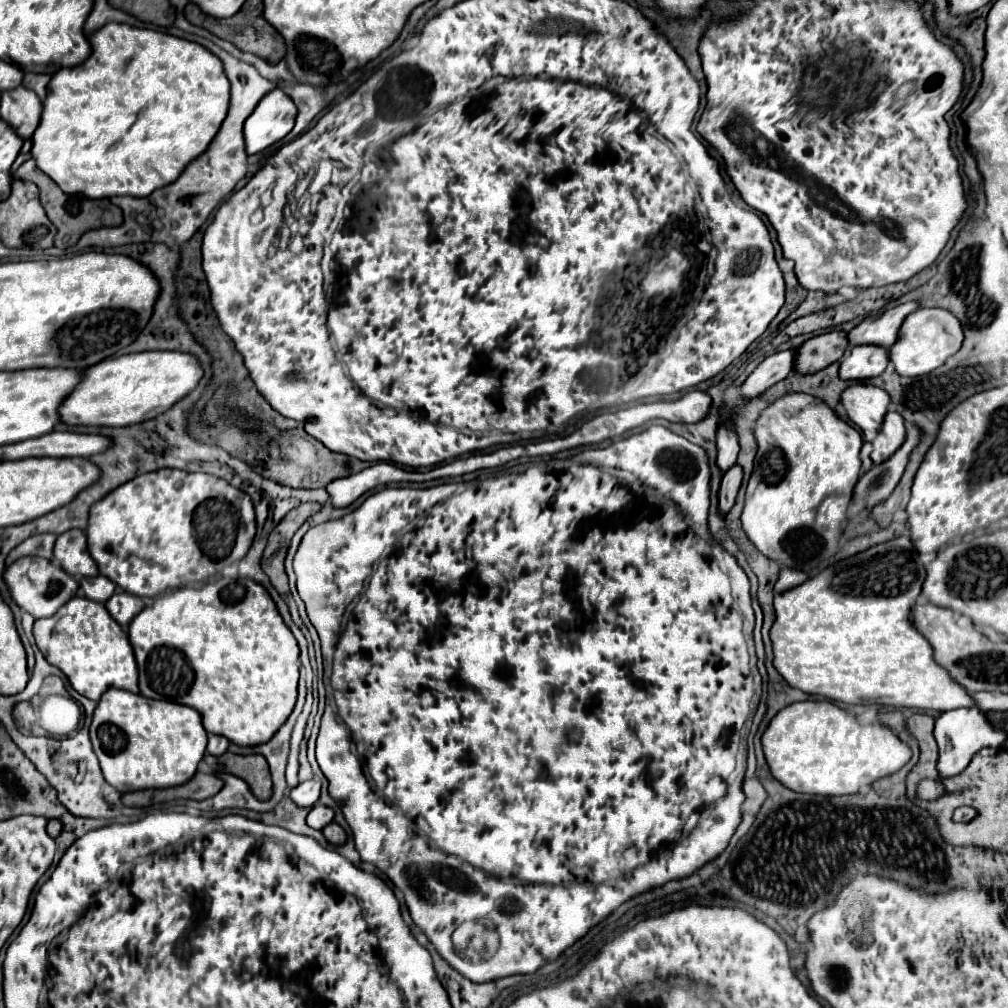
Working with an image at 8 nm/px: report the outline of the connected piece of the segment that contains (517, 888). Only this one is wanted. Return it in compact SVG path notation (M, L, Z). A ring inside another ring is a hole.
M654 425L654 427L648 427L648 429L646 429L646 431L642 431L642 433L636 433L636 435L630 435L630 437L626 437L626 439L620 439L620 441L616 441L616 443L612 443L612 445L608 445L608 447L606 447L606 448L603 448L603 449L592 449L592 448L585 448L585 449L583 449L583 450L582 450L582 451L581 451L581 452L580 452L580 453L578 453L578 454L576 454L576 455L574 455L574 456L572 456L572 457L568 457L568 458L566 458L566 459L550 459L550 461L538 461L538 463L534 463L534 465L528 465L528 467L524 467L524 469L522 469L522 471L516 471L516 470L502 470L502 471L499 471L499 472L497 472L497 473L496 473L496 476L494 476L494 475L488 475L488 476L485 476L485 475L480 475L480 476L479 476L479 477L477 477L477 478L476 478L476 479L474 479L474 480L472 480L472 481L468 481L468 482L466 482L466 481L461 481L461 482L458 482L458 483L443 483L443 484L441 484L441 485L438 485L438 487L430 487L430 489L410 489L410 487L409 487L409 486L405 486L405 487L396 487L396 489L384 489L384 491L378 491L378 493L374 493L374 495L370 495L370 497L368 497L368 499L366 499L366 501L364 501L364 503L362 503L362 505L360 505L360 507L358 507L358 509L354 509L354 511L352 511L352 513L348 513L348 515L344 515L344 517L340 517L340 519L332 519L332 523L320 523L320 527L312 527L312 529L308 529L308 531L306 531L306 535L304 535L304 537L302 537L302 543L300 543L300 547L298 547L298 551L296 551L296 555L294 555L294 571L296 571L296 587L298 587L298 595L300 595L300 599L302 599L302 601L304 601L304 605L306 605L306 613L308 613L308 617L310 617L310 622L311 622L311 623L312 623L312 625L313 625L313 626L314 626L314 627L315 627L315 629L316 629L316 631L317 631L317 633L318 633L318 636L319 636L319 639L320 639L320 643L321 643L321 652L322 652L322 658L323 658L323 668L324 668L324 680L327 680L327 679L330 679L330 677L331 677L331 674L332 674L332 679L330 679L330 681L332 681L332 689L334 689L334 699L336 699L336 705L338 705L338 715L340 715L340 717L342 717L342 719L344 719L344 721L342 721L342 719L340 719L340 717L338 717L338 715L336 715L336 705L334 705L334 703L332 703L332 697L328 697L328 699L326 699L326 711L324 711L324 717L322 717L322 727L320 727L320 733L318 733L318 739L316 739L316 759L318 759L318 765L320 765L320 769L322 769L322 773L324 773L324 777L326 777L326 779L328 779L328 783L330 783L330 785L328 785L328 793L330 793L330 795L332 795L332 799L334 799L334 801L336 801L336 803L338 803L338 805L340 805L340 809L342 809L342 813L344 813L344 817L346 817L346 821L348 821L348 825L350 825L350 829L352 829L352 833L354 833L354 831L356 831L356 835L354 835L354 843L356 843L356 851L358 851L358 853L360 853L360 859L362 859L362 861L364 861L364 863L372 863L372 865L374 865L374 867L378 867L378 869L380 869L380 871L382 871L382 873L384 873L384 875L388 875L388 879L390 879L390 881L392 881L392 883L394 883L394 885L396 885L396 887L398 887L398 889L402 889L402 893L404 893L404 897L406 897L406 905L408 905L408 911L410 911L410 915L412 915L412 919L414 919L414 923L416 923L416 925L418 925L418 927L420 927L420 929L422 929L422 931L424 931L424 935L426 935L426 937L428 937L428 941L430 941L430 943L432 943L432 945L434 945L434 949L436 949L436 951L438 951L438 953L440 953L440 957L442 957L442 959L444 959L444 961L446 961L446 963L450 963L450 967L456 967L456 971L460 971L460 973L462 973L462 975L464 975L464 977L466 977L466 979L472 979L472 983L490 983L490 981L496 981L496 979L502 979L502 977L510 977L510 975L528 975L528 973L536 973L536 971L538 971L538 969L540 969L540 967L542 967L542 965L546 965L546 963L552 963L552 961L556 961L556 959L558 959L558 957L560 957L560 955L562 955L562 953L564 953L564 951L566 951L566 949L568 949L568 947L572 947L572 945L574 945L574 943L576 943L576 941L580 941L580 939L582 939L582 937L584 937L584 935L588 935L588 931L590 931L590 929L592 929L592 927L596 927L596 925L598 925L598 923L602 923L602 921L604 921L604 919L606 919L606 917L610 917L610 915L612 915L612 913L614 913L614 911L616 911L616 909L618 909L618 907L620 907L620 905L622 905L622 903L626 903L626 901L630 901L630 899L632 899L632 897L636 897L636 895L640 895L640 893L646 893L646 891L650 891L650 889L658 889L658 887L664 887L664 885L666 885L666 883L668 883L668 881L680 881L680 879L686 879L686 877L690 877L690 875L694 875L694 873L696 873L696 871L698 871L698 869L702 869L702 867L704 867L704 865L706 865L706 863L712 863L712 861L714 861L714 859L718 859L718 857L720 857L720 853L722 853L722 851L724 851L724 849L726 849L726 847L728 847L728 843L730 843L730 839L732 839L732 835L734 835L734 833L736 833L736 827L738 827L738 825L740 825L740 815L742 815L742 803L744 803L744 791L742 791L742 779L744 779L744 771L746 771L746 761L740 761L740 763L738 763L738 765L736 765L736 757L737 757L737 755L738 755L738 752L739 752L739 751L741 751L741 750L743 750L743 749L746 749L746 748L747 748L747 747L746 747L746 746L747 746L747 743L746 743L746 740L747 740L747 736L748 736L748 735L749 735L749 733L750 733L750 727L751 727L751 723L752 723L752 719L753 719L753 715L754 715L754 713L755 713L755 711L756 711L756 709L757 709L757 706L758 706L758 704L759 704L759 701L760 701L760 698L761 698L761 695L762 695L762 678L761 678L761 676L760 676L760 674L759 674L759 671L758 671L758 669L757 669L757 666L756 666L756 661L757 661L757 659L756 659L756 653L755 653L755 646L754 646L754 640L753 640L753 631L754 631L754 627L755 627L755 615L746 615L746 619L744 619L744 617L742 617L742 613L740 613L740 609L738 609L738 601L742 601L742 605L744 605L744 607L748 607L748 609L752 609L752 613L754 613L754 610L753 610L753 608L752 608L752 597L751 597L751 593L736 593L736 597L738 597L738 599L734 599L734 597L732 597L732 591L730 591L730 579L728 579L728 577L726 577L726 575L724 575L724 573L722 573L722 571L720 571L720 567L718 567L718 565L716 565L716 559L714 559L714 555L712 555L712 543L710 543L710 541L708 541L708 537L710 537L710 535L706 535L706 531L709 531L709 528L708 528L708 514L709 514L709 509L710 509L710 463L708 463L708 455L706 455L706 451L704 451L704 449L702 449L702 447L698 447L698 445L694 445L694 443L690 443L690 441L686 441L686 439L684 439L684 437L680 437L680 435L676 435L676 433L672 433L672 431L670 431L670 429L666 429L666 427L660 427L660 425ZM680 459L692 459L692 463L700 463L700 465L690 465L690 463L688 463L688 465L684 465L684 463L682 463L682 461L680 461ZM646 496L649 496L649 497L650 497L650 496L651 496L651 498L652 498L652 503L640 503L640 505L639 505L639 504L636 504L636 503L639 503L639 502L641 502L641 500L642 500L642 498L643 498L643 502L645 502L645 500L646 500ZM677 505L679 505L679 507L680 507L680 515L676 515L676 513L674 513L674 515L666 515L666 508L668 508L668 507L670 507L670 506L677 506ZM386 547L394 547L394 551L392 551L392 553L390 553L390 555L388 555L388 557L384 557L384 559L382 559L382 561L380 561L380 563L378 563L378 569L376 569L376 571L374 571L374 575L372 575L372 565L374 565L374 563L376 563L376 561L378 561L378 557L380 557L380 555L382 555L382 551L384 551L384 549L386 549ZM370 575L372 575L372 579L370 579L370 583L368 583L368 589L366 589L366 593L364 593L364 595L362 595L362 597L360 597L360 601L358 601L358 603L356 603L356 607L352 607L352 611L350 611L350 617L348 617L348 619L346 619L346 623L344 623L344 631L342 631L342 633L340 633L340 632L341 632L341 626L340 626L340 625L341 625L341 621L342 621L342 615L344 615L344 611L346 611L346 607L348 607L348 605L350 605L350 602L351 602L351 601L352 601L352 599L354 599L354 597L356 597L356 595L358 595L358 593L360 593L360 591L362 591L362 587L364 587L364 581L366 581L366 579L368 579L368 577L370 577ZM352 739L354 739L354 743L356 743L356 747L358 747L358 753L360 753L360 755L362 755L362 757L364 757L364 763L366 763L366 767L368 767L368 773L370 773L370 777L372 777L372 779L374 779L374 783L376 783L376 787L378 787L378 791L380 791L380 789L382 789L382 791L384 791L384 795L382 795L382 793L376 793L376 791L372 791L372 787L370 787L370 785L368 785L368 781L366 781L366 777L364 777L364 773L362 773L362 765L360 765L360 763L358 763L358 757L356 757L356 755L354 755L354 753L352 753L352 749L350 749L350 745L352 745ZM704 795L708 795L708 798L705 798L705 799L708 799L708 805L710 805L710 806L707 806L707 807L705 807L705 808L704 808L704 803L702 803L702 801L705 801L705 799L704 799ZM480 917L484 917L484 919L490 919L490 921L492 921L492 923L494 923L494 925L496 925L496 931L498 931L498 935L500 935L500 947L498 947L498 953L494 953L494 957L492 957L492 959L488 959L488 961L482 961L482 963L470 963L470 961L466 961L466 959L462 959L462 957L460 957L460 955L456 955L456 951L454 951L454 947L452 947L452 939L450 939L450 937L452 937L452 933L454 933L454 929L456 929L456 927L458 927L458 925L462 925L462 923L464 923L464 921L472 921L472 919L480 919Z

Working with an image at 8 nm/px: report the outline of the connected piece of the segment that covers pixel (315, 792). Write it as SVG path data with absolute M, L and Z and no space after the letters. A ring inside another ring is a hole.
M304 781L290 791L290 799L300 807L312 807L320 797L320 783L318 781Z

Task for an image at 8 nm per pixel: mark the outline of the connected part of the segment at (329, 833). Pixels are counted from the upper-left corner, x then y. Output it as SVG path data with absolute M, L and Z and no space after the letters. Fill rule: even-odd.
M332 821L328 827L324 827L322 833L324 833L324 837L326 837L332 845L344 845L344 843L346 843L346 831L344 831L336 821Z

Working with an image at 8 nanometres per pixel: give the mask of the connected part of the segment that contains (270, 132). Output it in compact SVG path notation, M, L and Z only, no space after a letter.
M274 89L262 99L260 105L256 105L254 113L244 123L246 153L256 155L276 141L284 139L292 131L294 121L294 101L282 89Z

